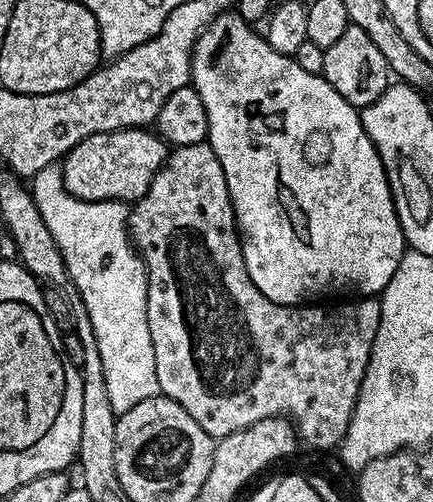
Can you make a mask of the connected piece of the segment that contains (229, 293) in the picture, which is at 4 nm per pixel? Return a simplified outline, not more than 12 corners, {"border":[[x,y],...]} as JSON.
{"border":[[210,143],[130,208],[157,385],[338,448],[379,299],[253,285]]}

